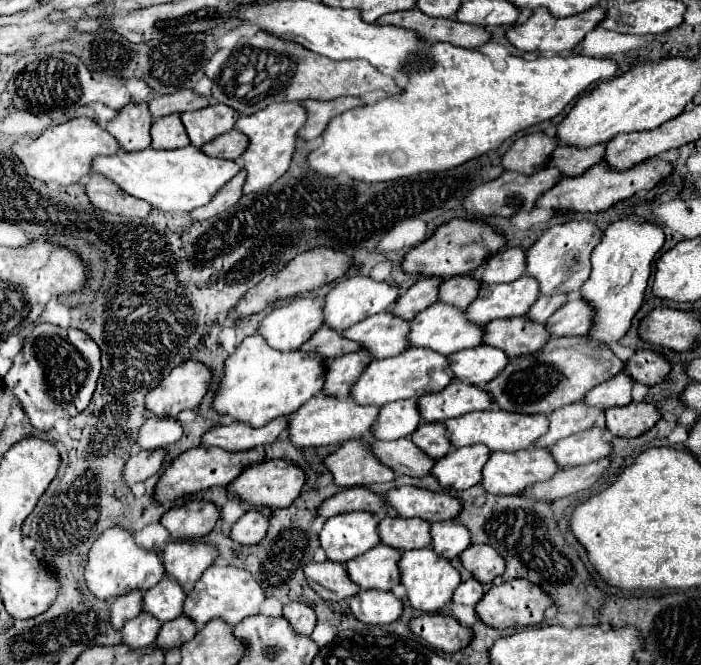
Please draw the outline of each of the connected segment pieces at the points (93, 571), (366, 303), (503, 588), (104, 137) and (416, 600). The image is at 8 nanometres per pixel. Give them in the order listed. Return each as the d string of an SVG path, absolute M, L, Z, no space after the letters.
M112 527L112 529L104 531L94 541L94 545L90 547L90 553L88 553L86 569L84 569L84 579L86 579L88 591L96 599L102 599L102 601L106 601L110 597L126 595L134 589L146 591L146 589L154 587L162 577L164 577L164 565L160 561L160 555L154 551L140 549L134 543L134 537L120 527Z
M364 275L344 279L344 281L336 283L328 291L328 295L324 297L324 309L322 309L324 311L324 325L334 331L344 331L370 315L388 311L394 305L394 301L398 299L398 295L400 295L398 287L384 283L384 281L372 281L370 277L364 277Z
M506 581L502 585L490 587L484 597L476 603L476 615L482 623L494 629L506 629L506 627L532 627L542 621L544 611L552 605L552 599L546 593L540 593L536 585L528 585L528 581Z
M76 117L62 125L54 125L46 129L38 139L34 139L30 145L14 145L12 149L16 157L24 163L26 173L30 177L58 185L78 183L82 177L90 173L92 161L98 155L116 155L122 151L120 143L90 117Z
M430 547L404 551L400 561L398 561L398 569L400 569L400 583L406 587L410 607L418 609L418 611L426 611L426 613L436 613L446 603L450 603L452 593L460 583L458 569L452 567L450 561L444 561L442 557L436 557L436 553L432 553Z

